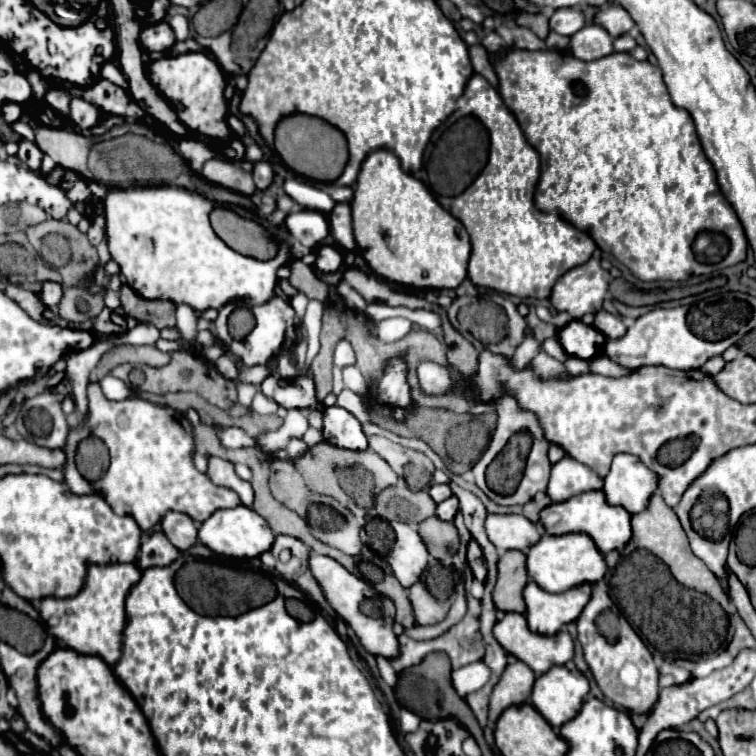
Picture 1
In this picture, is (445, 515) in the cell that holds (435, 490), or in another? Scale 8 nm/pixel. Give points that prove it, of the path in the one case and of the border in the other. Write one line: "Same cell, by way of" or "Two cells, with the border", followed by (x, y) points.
Two cells, with the border (437, 504), (441, 503), (442, 501), (445, 501), (446, 499), (450, 499), (450, 497), (452, 497), (453, 494)

